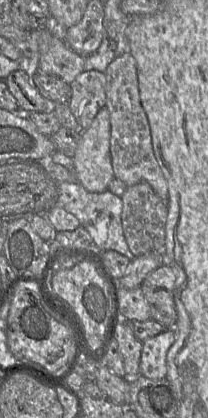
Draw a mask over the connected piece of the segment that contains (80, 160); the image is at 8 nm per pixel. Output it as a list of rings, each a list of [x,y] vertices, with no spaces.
[[[104,106],[99,110],[91,125],[80,133],[78,145],[75,154],[72,157],[72,171],[61,164],[55,163],[51,156],[46,156],[37,161],[58,183],[77,180],[87,191],[101,193],[108,190],[110,182],[115,177],[110,154],[110,137],[110,114],[107,106]]]

